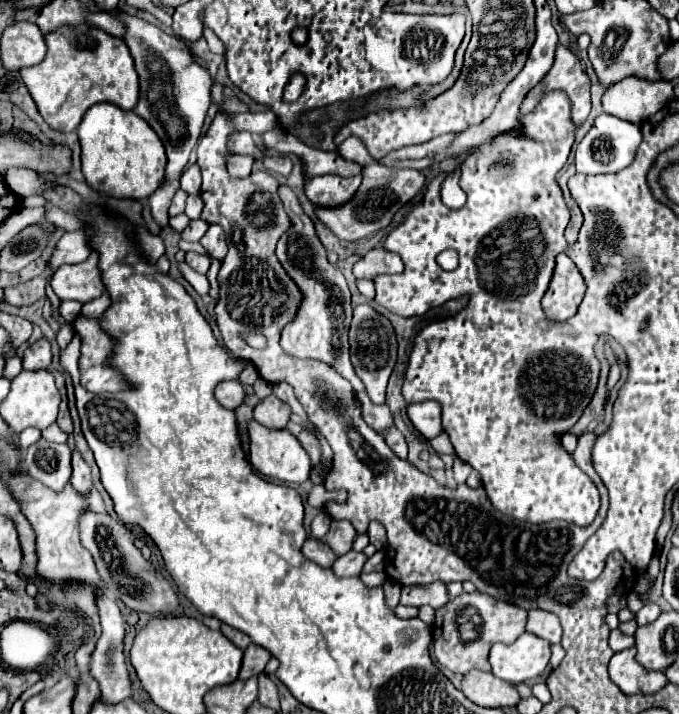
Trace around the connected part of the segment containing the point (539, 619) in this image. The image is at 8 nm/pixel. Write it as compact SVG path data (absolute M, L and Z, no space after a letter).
M528 610L528 622L526 622L526 630L538 638L544 638L548 640L550 644L556 644L560 642L560 636L562 636L562 628L560 628L560 622L554 614L550 612L544 612L544 610Z

